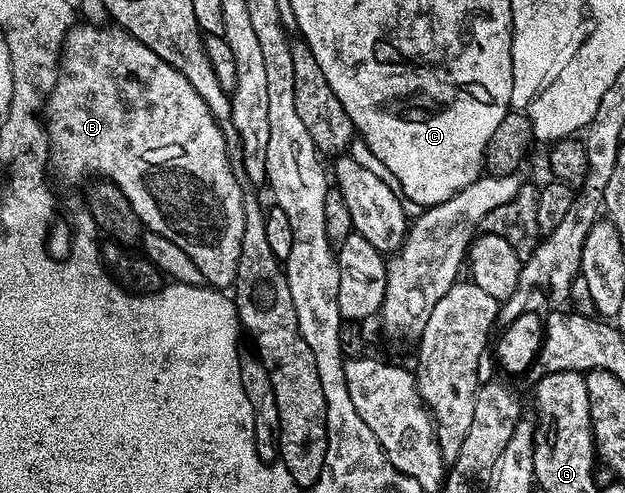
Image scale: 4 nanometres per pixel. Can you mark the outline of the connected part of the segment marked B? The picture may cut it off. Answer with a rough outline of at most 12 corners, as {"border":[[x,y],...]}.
{"border":[[75,24],[50,166],[114,182],[233,287],[244,187],[223,127],[117,24]]}

